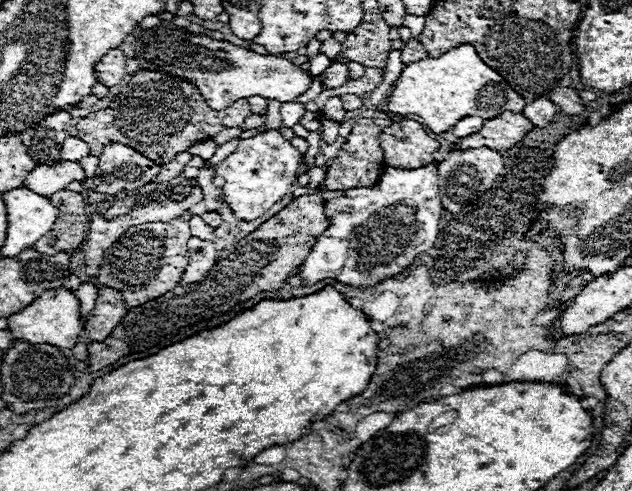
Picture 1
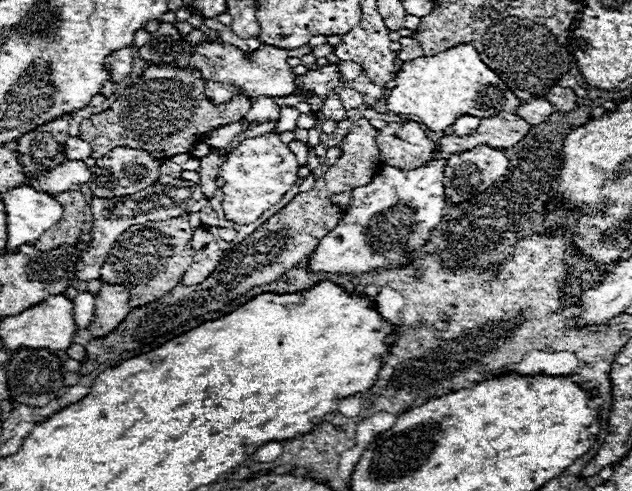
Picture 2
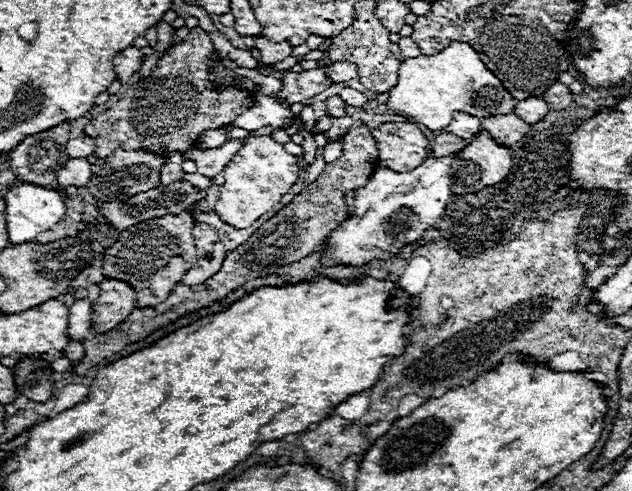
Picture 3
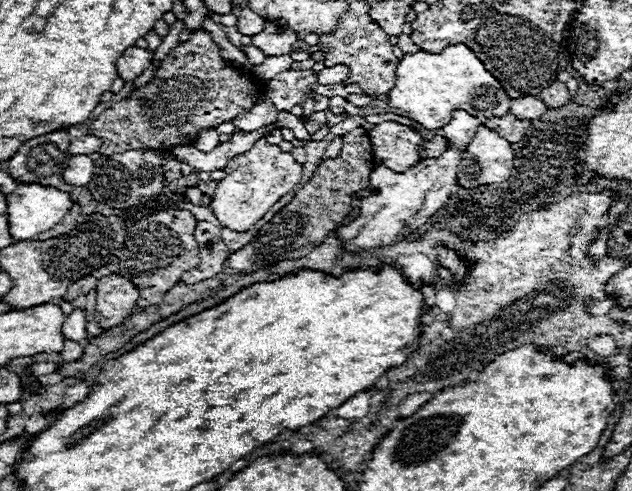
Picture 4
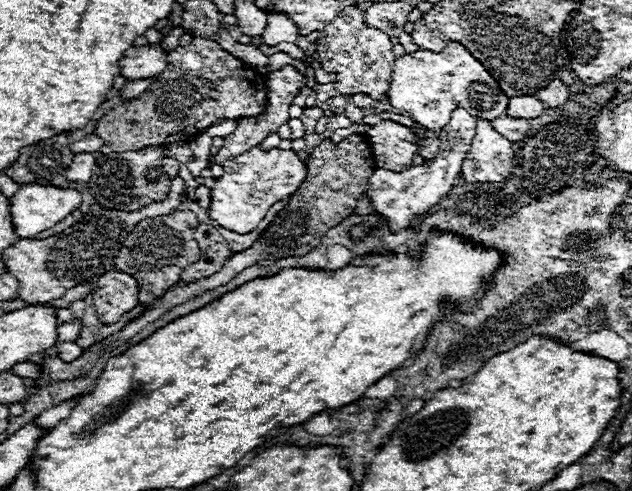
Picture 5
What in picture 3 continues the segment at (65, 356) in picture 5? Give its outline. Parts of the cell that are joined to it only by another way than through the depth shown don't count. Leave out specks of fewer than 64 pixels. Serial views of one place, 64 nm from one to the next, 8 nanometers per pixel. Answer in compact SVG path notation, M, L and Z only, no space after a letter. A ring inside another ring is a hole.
M70 340L68 346L66 346L66 350L64 350L62 354L64 354L68 360L78 362L78 360L84 356L84 346L82 346L82 342L74 342L74 340Z

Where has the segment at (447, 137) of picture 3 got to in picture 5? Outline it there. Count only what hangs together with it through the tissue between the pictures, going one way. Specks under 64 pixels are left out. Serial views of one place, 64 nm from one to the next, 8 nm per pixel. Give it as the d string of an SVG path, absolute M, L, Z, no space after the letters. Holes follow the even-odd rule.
M424 138L418 140L418 156L422 156L424 160L430 160L432 156L438 154L438 138Z

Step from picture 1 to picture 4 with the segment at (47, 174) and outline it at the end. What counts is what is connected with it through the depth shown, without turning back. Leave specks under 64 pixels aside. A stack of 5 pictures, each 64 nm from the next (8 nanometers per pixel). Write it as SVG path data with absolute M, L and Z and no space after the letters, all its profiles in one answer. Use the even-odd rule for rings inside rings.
M82 154L82 156L72 156L68 168L66 168L64 174L62 174L62 178L64 178L64 182L68 182L68 184L84 186L84 184L92 178L92 168L94 168L94 162L92 162L90 156L86 156L86 154Z

